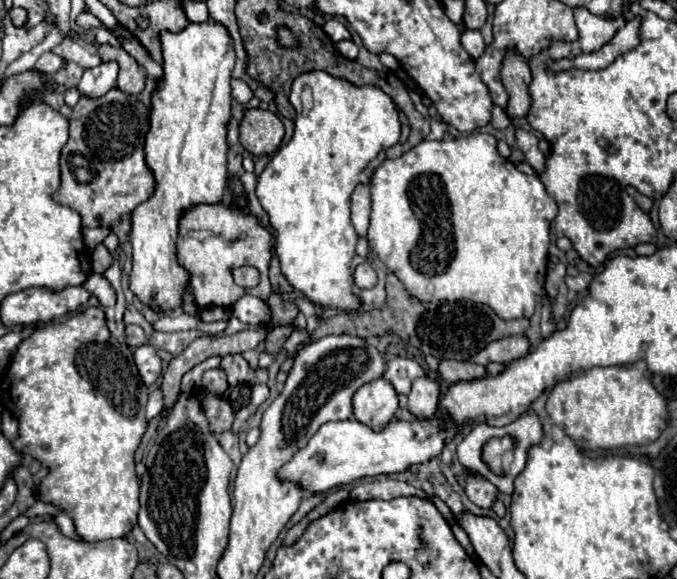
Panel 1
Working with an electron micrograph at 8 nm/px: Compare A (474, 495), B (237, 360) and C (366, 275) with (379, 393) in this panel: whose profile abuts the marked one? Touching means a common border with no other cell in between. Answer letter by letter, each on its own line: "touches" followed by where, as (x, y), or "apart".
A: apart
B: apart
C: apart

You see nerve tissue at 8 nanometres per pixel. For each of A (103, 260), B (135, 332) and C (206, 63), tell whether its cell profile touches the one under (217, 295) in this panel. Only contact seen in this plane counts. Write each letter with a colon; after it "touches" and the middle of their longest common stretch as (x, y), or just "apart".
A: apart
B: apart
C: touches (177, 237)

